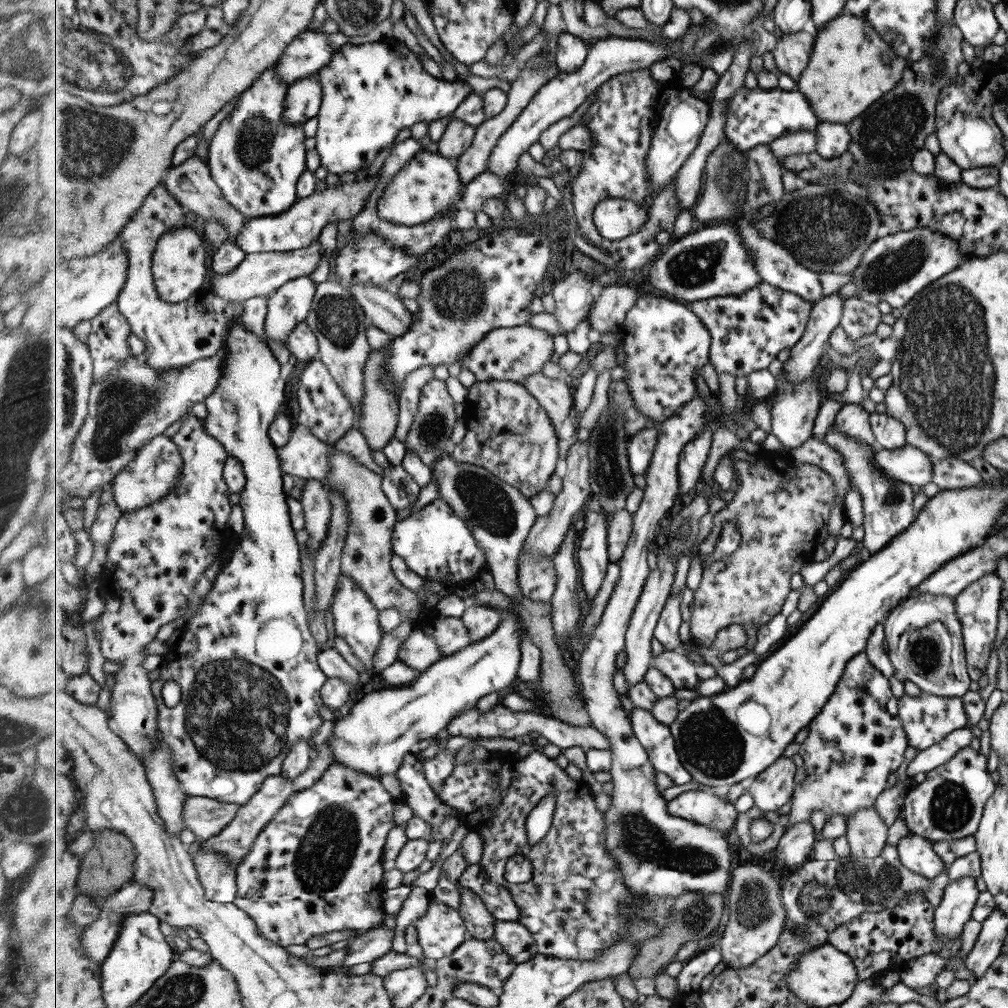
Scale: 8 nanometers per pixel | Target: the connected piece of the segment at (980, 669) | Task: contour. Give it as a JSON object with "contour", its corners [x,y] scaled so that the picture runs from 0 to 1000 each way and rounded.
{"contour":[[[987,567],[963,577],[959,583],[953,585],[947,591],[946,604],[952,619],[955,646],[957,646],[957,658],[962,675],[967,675],[976,668],[981,647],[987,633],[987,621],[989,621],[989,605],[992,602],[991,588],[994,585],[994,576]]]}

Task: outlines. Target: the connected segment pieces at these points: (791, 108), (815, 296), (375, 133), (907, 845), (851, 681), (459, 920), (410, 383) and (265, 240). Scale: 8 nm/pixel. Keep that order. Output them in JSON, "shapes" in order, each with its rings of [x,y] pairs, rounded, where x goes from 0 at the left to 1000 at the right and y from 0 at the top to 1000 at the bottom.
{"shapes":[[[[733,87],[727,101],[723,101],[720,121],[720,137],[726,139],[732,149],[743,149],[754,143],[763,144],[771,137],[789,130],[807,130],[813,118],[807,114],[807,108],[801,96],[791,88]]],[[[734,214],[728,219],[734,228],[734,234],[738,238],[738,243],[746,250],[748,254],[748,261],[750,267],[755,273],[756,280],[762,280],[767,284],[777,286],[792,293],[795,293],[801,298],[808,299],[813,298],[814,294],[814,283],[813,282],[812,271],[801,266],[798,262],[795,262],[777,243],[771,242],[769,239],[759,236],[752,228],[748,225],[743,217],[739,214]]],[[[377,40],[359,45],[343,43],[330,54],[328,63],[313,74],[316,75],[321,88],[313,135],[313,148],[316,150],[319,165],[324,167],[326,172],[339,176],[342,172],[352,174],[360,165],[370,163],[376,151],[386,143],[390,143],[400,127],[407,128],[415,121],[425,123],[438,117],[447,116],[456,108],[457,103],[461,102],[469,89],[459,79],[446,82],[424,73],[420,63],[416,62],[415,54],[392,40]]],[[[900,827],[888,840],[893,858],[912,869],[925,872],[934,865],[936,859],[939,863],[940,858],[931,851],[923,842],[923,834],[916,830]]],[[[857,648],[850,649],[850,653],[842,657],[842,665],[838,665],[838,673],[834,673],[830,688],[821,693],[822,700],[816,700],[802,721],[800,733],[793,738],[792,748],[798,754],[802,771],[790,779],[780,824],[792,815],[802,814],[808,802],[816,806],[819,814],[824,809],[836,809],[839,813],[849,804],[864,801],[881,780],[880,770],[896,756],[896,746],[901,738],[890,708],[889,692],[882,685],[880,674],[862,659]]],[[[430,894],[424,905],[410,917],[415,925],[415,937],[419,939],[420,947],[426,952],[438,952],[449,946],[462,934],[463,920],[455,903]]],[[[425,361],[412,369],[408,369],[403,373],[399,381],[399,387],[396,390],[397,394],[397,418],[392,436],[404,441],[405,431],[407,431],[410,418],[417,404],[417,393],[419,392],[420,384],[432,375],[430,371],[429,361]]],[[[376,172],[357,181],[340,181],[335,187],[313,189],[309,194],[294,199],[294,202],[282,211],[247,218],[240,231],[231,240],[235,241],[244,252],[259,249],[281,250],[309,244],[324,222],[354,216],[364,204],[374,182],[376,182]]]]}

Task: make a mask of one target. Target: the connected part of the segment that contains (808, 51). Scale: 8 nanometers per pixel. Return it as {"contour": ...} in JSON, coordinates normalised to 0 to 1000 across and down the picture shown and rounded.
{"contour":[[[791,31],[789,34],[777,34],[771,39],[770,47],[766,50],[770,67],[772,72],[777,72],[790,82],[795,79],[797,71],[803,67],[805,63],[805,56],[807,56],[807,34],[799,31]]]}

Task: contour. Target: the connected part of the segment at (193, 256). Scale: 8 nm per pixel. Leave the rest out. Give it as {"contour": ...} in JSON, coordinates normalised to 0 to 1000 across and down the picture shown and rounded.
{"contour":[[[186,224],[174,225],[162,231],[155,244],[151,258],[153,277],[159,295],[169,301],[188,298],[201,282],[205,282],[205,246],[195,227]]]}

